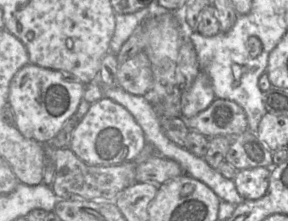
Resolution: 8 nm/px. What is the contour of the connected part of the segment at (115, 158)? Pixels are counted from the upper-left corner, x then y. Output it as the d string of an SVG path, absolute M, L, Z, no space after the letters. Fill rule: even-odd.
M103 96L94 102L71 134L69 149L89 165L116 165L134 160L146 144L142 128L121 104Z

